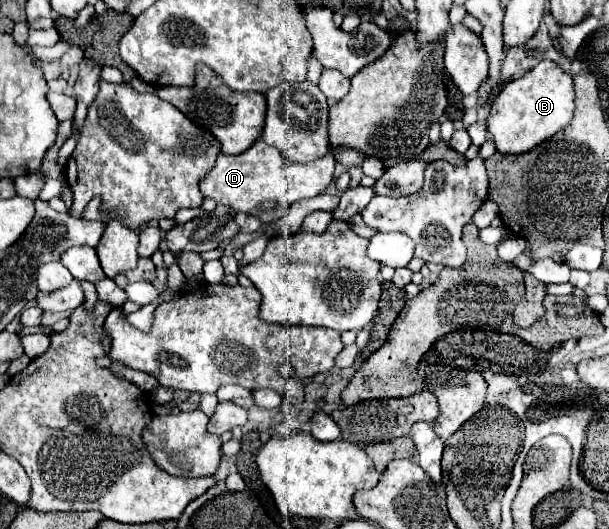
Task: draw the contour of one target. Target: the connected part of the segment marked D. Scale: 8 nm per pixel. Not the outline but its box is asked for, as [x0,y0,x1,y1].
[200,140,334,222]

